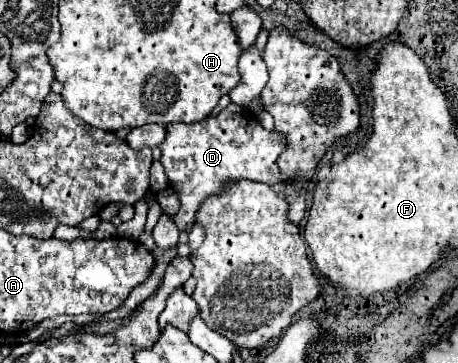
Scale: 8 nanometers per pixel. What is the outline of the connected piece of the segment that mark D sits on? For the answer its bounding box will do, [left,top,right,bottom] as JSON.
[161,103,285,231]

